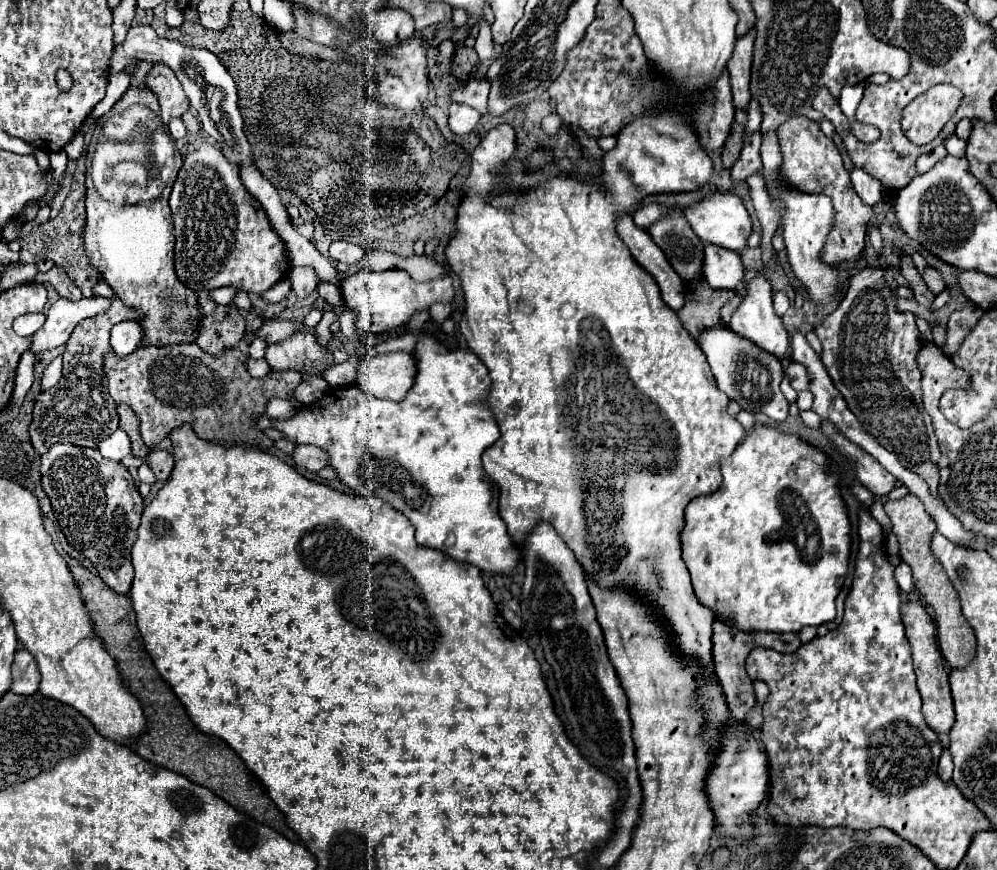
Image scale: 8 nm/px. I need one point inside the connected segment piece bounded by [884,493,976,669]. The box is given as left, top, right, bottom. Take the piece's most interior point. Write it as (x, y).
(913, 528)

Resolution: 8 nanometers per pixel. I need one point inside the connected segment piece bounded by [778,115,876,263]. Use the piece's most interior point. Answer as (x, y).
(812, 163)

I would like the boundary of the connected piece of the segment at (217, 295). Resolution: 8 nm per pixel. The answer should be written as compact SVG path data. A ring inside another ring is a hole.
M222 287L222 289L216 289L216 291L212 291L212 299L218 303L218 305L228 305L228 303L232 303L232 299L234 299L234 289L232 287Z

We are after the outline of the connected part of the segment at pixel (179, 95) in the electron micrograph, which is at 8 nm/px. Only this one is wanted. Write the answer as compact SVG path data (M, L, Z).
M156 63L144 83L148 89L152 89L158 95L160 101L160 109L162 109L162 123L168 125L172 119L182 117L188 109L188 97L182 91L182 85L178 81L178 77L174 75L174 71L164 65L164 63Z

